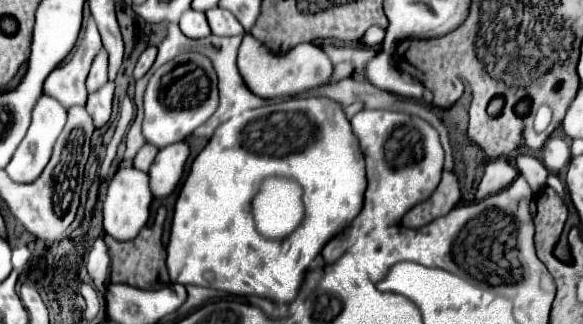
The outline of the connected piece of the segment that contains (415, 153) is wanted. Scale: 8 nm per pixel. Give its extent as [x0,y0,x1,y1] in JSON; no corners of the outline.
[322,110,444,264]

